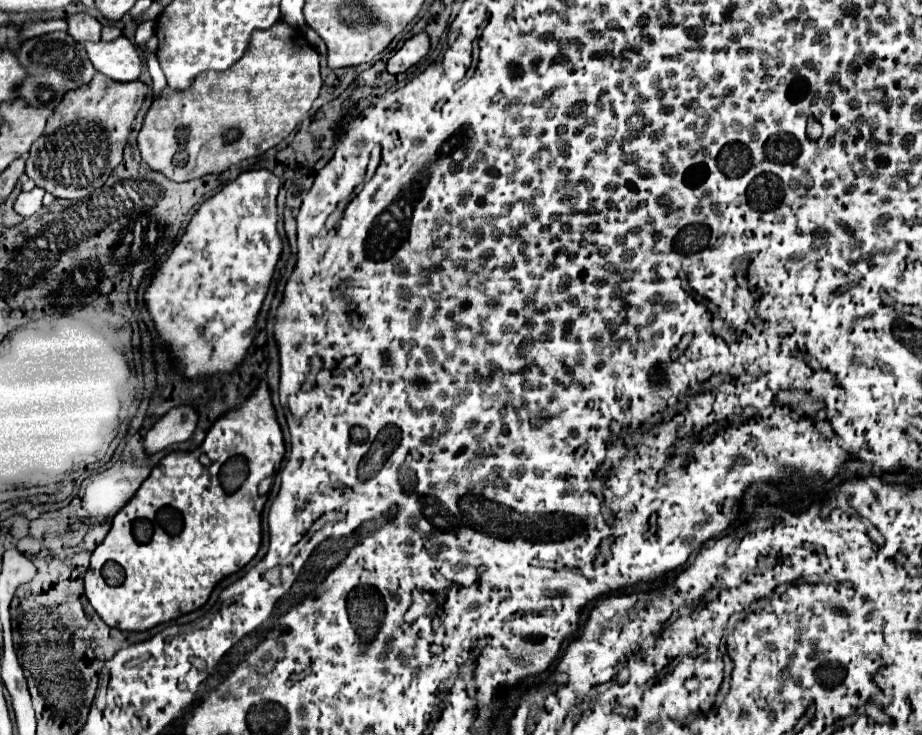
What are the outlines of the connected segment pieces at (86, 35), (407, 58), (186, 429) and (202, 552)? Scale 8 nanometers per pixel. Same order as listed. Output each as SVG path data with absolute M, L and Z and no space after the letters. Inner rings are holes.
M70 14L66 16L66 22L68 22L68 34L76 40L76 42L98 42L100 40L100 22L90 16L90 14Z
M424 32L416 34L414 38L406 40L406 44L396 54L390 56L386 70L390 74L402 74L402 72L406 72L410 66L414 66L414 64L418 64L422 60L422 56L428 52L428 48L430 48L428 34L424 34Z
M192 406L172 408L146 432L144 438L146 454L156 454L160 450L166 450L172 444L188 440L196 428L196 420L198 414Z
M260 382L256 392L242 406L238 406L236 410L230 410L220 420L216 420L216 424L210 428L206 440L202 442L202 446L198 450L194 450L194 452L172 452L172 454L164 456L160 460L160 464L152 470L152 474L144 480L144 484L140 486L136 496L114 516L112 528L110 528L106 540L92 554L92 562L90 562L90 568L88 568L86 578L84 578L84 592L86 592L86 598L92 604L92 608L100 614L100 618L110 628L118 628L118 630L124 630L124 632L144 632L144 630L150 630L150 628L154 628L154 626L158 626L162 622L170 622L170 620L174 620L174 618L178 618L182 614L188 614L188 612L194 612L194 610L202 608L208 602L212 590L226 576L240 572L258 554L260 542L262 542L262 526L260 526L262 510L260 510L260 504L264 502L264 500L260 500L258 484L260 484L260 480L270 478L280 470L284 452L286 452L286 448L284 448L284 440L282 440L282 430L280 430L278 420L276 420L276 412L274 412L272 400L270 400L270 390L268 390L266 382ZM108 562L114 562L120 568L124 568L124 584L120 584L120 586L108 586L106 584L106 580L102 576L102 566L108 564Z

